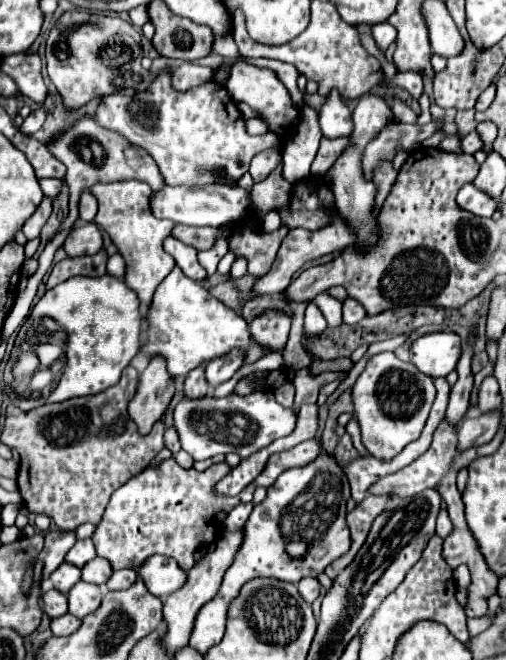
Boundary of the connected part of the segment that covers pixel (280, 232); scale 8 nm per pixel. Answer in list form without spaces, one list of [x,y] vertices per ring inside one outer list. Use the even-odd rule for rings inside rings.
[[[238,219],[232,223],[228,235],[228,249],[236,255],[236,259],[244,257],[248,261],[250,275],[262,277],[270,271],[280,243],[288,233],[288,227],[282,225],[272,233],[264,233],[256,227],[246,229],[246,221],[248,219]]]

